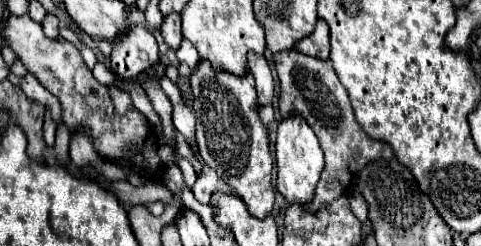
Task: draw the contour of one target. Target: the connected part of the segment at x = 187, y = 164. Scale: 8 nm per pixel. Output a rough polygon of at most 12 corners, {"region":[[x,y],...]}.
{"region":[[177,157],[185,184],[193,188],[194,167],[185,158]]}

